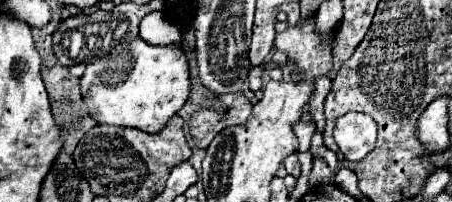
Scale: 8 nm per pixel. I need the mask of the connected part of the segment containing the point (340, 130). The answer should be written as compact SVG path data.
M347 112L337 119L333 136L345 159L361 161L374 149L377 124L365 113Z

